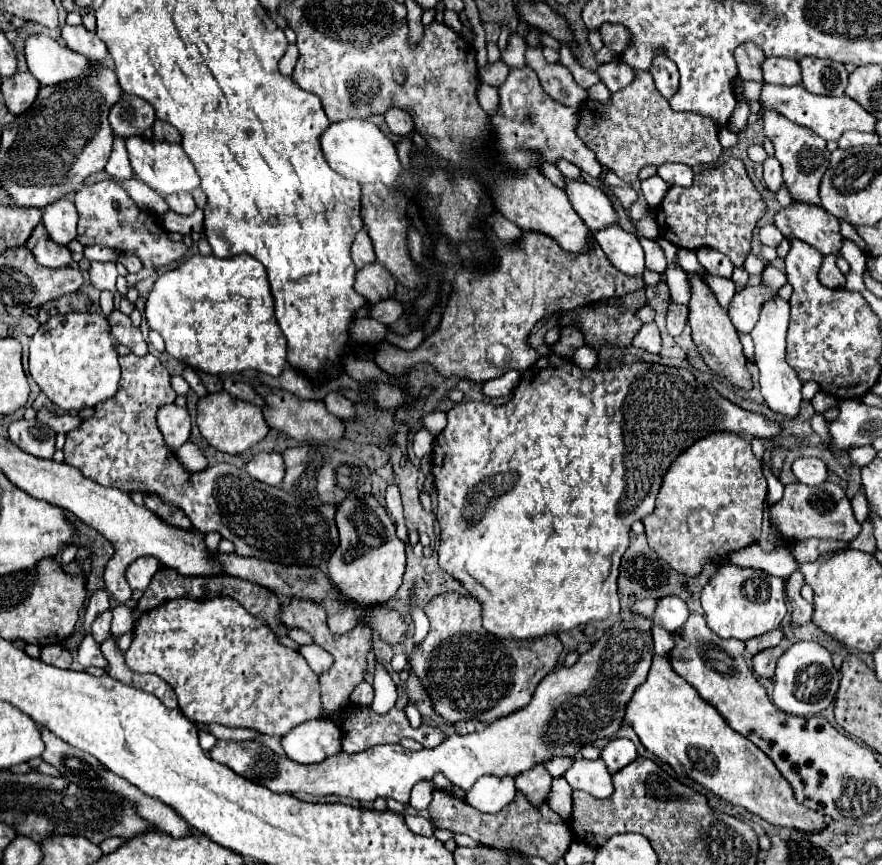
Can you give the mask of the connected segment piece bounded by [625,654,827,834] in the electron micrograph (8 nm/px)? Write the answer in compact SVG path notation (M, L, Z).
M653 656L647 680L635 690L627 704L625 720L633 726L641 744L651 754L671 764L677 772L683 768L685 776L711 790L715 796L735 806L743 806L773 826L813 834L827 826L823 816L795 802L791 784L783 778L773 760L751 740L735 732L727 720L673 670L667 656Z

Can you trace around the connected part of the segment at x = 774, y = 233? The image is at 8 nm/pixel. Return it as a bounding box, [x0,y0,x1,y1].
[759,224,783,248]

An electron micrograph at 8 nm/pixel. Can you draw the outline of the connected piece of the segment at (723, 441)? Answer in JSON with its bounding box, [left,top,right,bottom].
[643,432,767,578]

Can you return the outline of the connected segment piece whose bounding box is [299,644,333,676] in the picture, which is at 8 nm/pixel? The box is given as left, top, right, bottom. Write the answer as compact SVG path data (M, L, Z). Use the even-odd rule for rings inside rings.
M317 644L301 646L299 654L303 654L303 658L307 660L309 668L311 668L317 676L319 676L319 674L323 674L323 670L329 670L329 666L331 666L331 662L333 662L331 654L329 654L327 650L323 650L321 646L317 646Z

